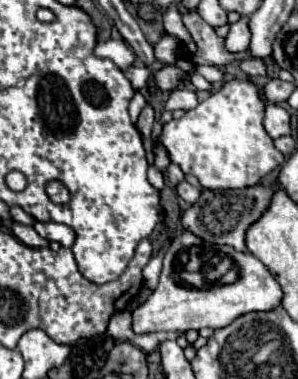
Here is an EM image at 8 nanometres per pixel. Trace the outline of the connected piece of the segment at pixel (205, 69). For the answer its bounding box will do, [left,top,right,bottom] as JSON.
[198,66,224,82]

